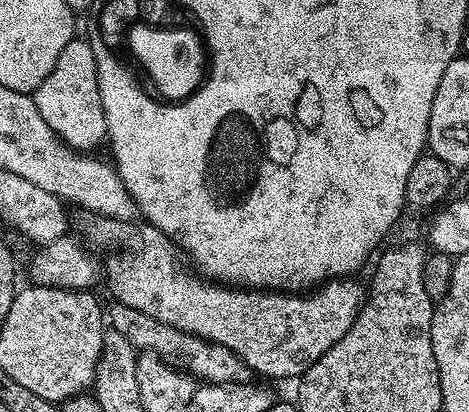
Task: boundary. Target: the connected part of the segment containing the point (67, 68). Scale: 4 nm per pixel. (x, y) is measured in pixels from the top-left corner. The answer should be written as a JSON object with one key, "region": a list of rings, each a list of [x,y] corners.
{"region":[[[75,37],[64,47],[56,66],[35,89],[33,99],[41,118],[57,134],[65,145],[77,152],[91,152],[105,142],[107,123],[103,100],[100,99],[96,59],[89,40]]]}

